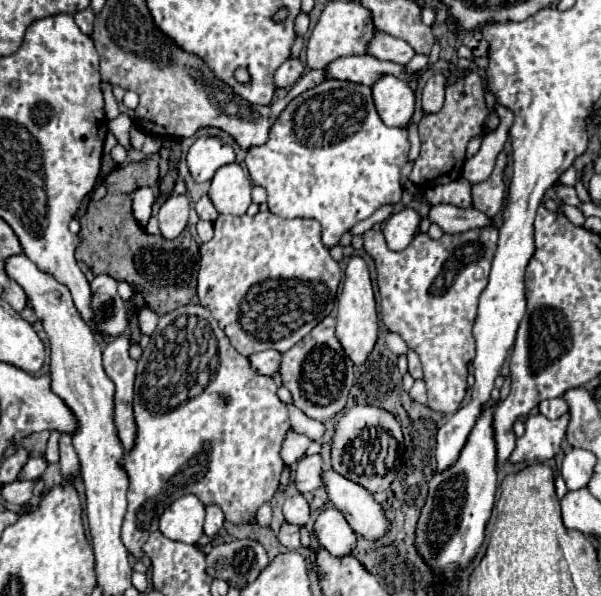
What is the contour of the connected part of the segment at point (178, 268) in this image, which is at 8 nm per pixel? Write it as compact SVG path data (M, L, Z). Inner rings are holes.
M143 160L139 164L129 164L123 166L115 172L111 172L105 180L107 184L107 194L105 198L101 198L97 204L91 204L85 212L85 216L79 220L81 222L81 242L79 248L75 252L77 260L85 262L91 266L91 270L95 274L109 274L115 280L127 280L137 292L143 294L145 302L149 304L149 308L153 312L157 312L159 316L173 312L179 306L187 306L187 304L197 304L197 270L199 270L199 244L195 242L195 238L185 230L181 232L175 240L167 240L163 236L149 236L145 234L145 230L133 220L131 216L131 200L127 194L131 194L133 190L145 186L145 184L157 184L159 180L159 166L155 160Z

